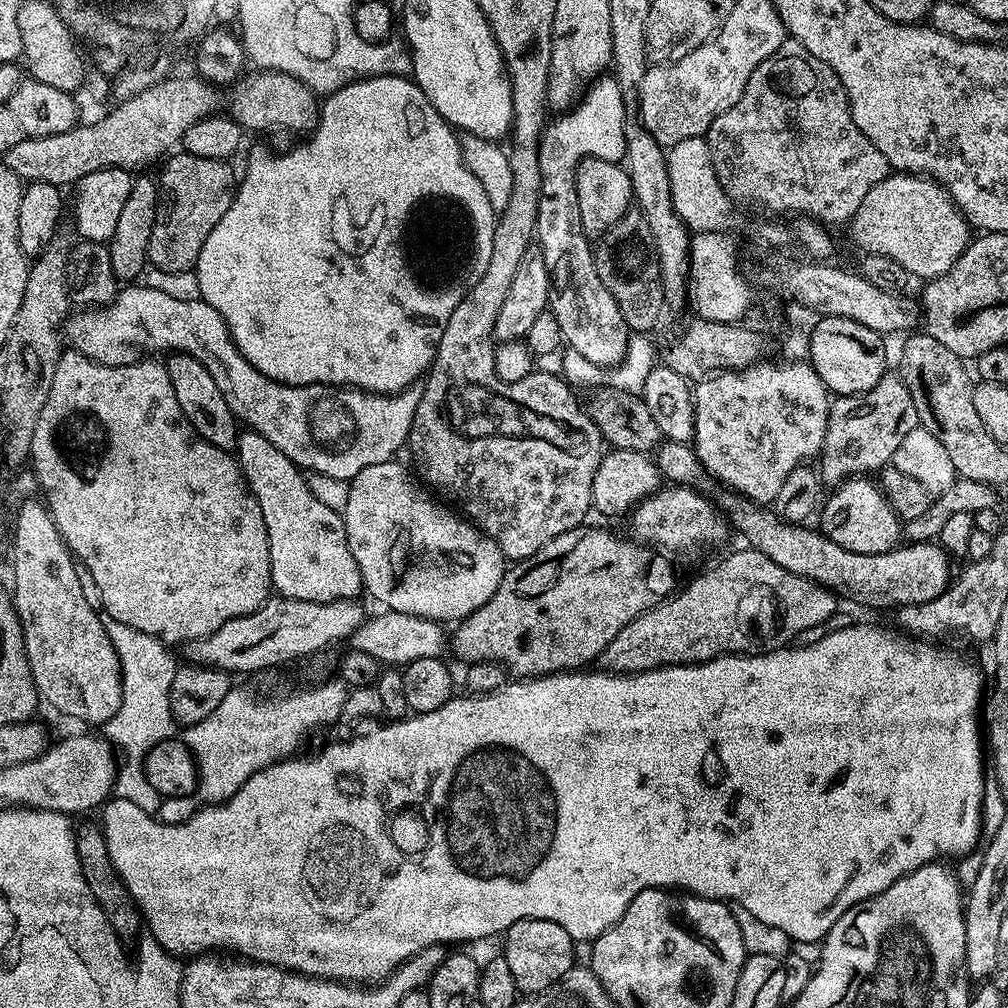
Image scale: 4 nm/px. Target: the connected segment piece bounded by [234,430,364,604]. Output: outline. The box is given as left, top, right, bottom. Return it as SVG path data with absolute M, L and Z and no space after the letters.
M253 430L239 433L234 455L240 461L240 470L244 473L244 481L255 494L258 506L262 506L262 522L266 522L266 534L270 542L270 570L272 571L272 587L279 595L289 596L302 602L330 602L331 600L351 600L361 595L364 583L358 570L358 562L354 562L354 554L350 554L350 546L346 538L346 526L343 515L330 506L318 502L314 494L310 494L305 473L296 467L274 442L264 438Z

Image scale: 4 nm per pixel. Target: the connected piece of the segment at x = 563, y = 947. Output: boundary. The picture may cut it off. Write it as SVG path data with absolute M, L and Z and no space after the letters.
M538 918L515 920L503 940L502 955L506 962L510 962L510 971L514 973L517 989L521 993L531 994L546 990L574 966L573 938L566 934L566 930L562 930L562 926L558 926L558 922Z

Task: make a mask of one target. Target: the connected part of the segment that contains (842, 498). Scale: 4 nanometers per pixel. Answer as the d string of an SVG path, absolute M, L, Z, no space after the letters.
M875 479L845 480L844 483L835 485L831 492L832 497L823 501L818 512L818 528L826 538L832 539L839 546L859 550L862 554L882 554L901 543L902 521Z

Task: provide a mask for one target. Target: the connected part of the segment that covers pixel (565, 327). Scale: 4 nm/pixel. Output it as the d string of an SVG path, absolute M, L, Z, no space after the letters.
M600 78L585 91L578 106L567 114L560 114L556 121L545 127L544 135L540 137L540 215L538 217L538 255L543 258L548 271L550 291L548 308L558 318L560 334L565 345L569 344L578 355L600 368L611 369L624 359L627 354L627 344L630 335L628 323L624 321L622 310L602 286L602 278L598 278L598 266L594 266L593 245L584 233L582 218L578 214L578 196L576 194L576 168L587 156L597 156L603 160L617 162L625 159L627 150L626 134L624 133L624 106L622 95L619 94L618 82L615 78Z

